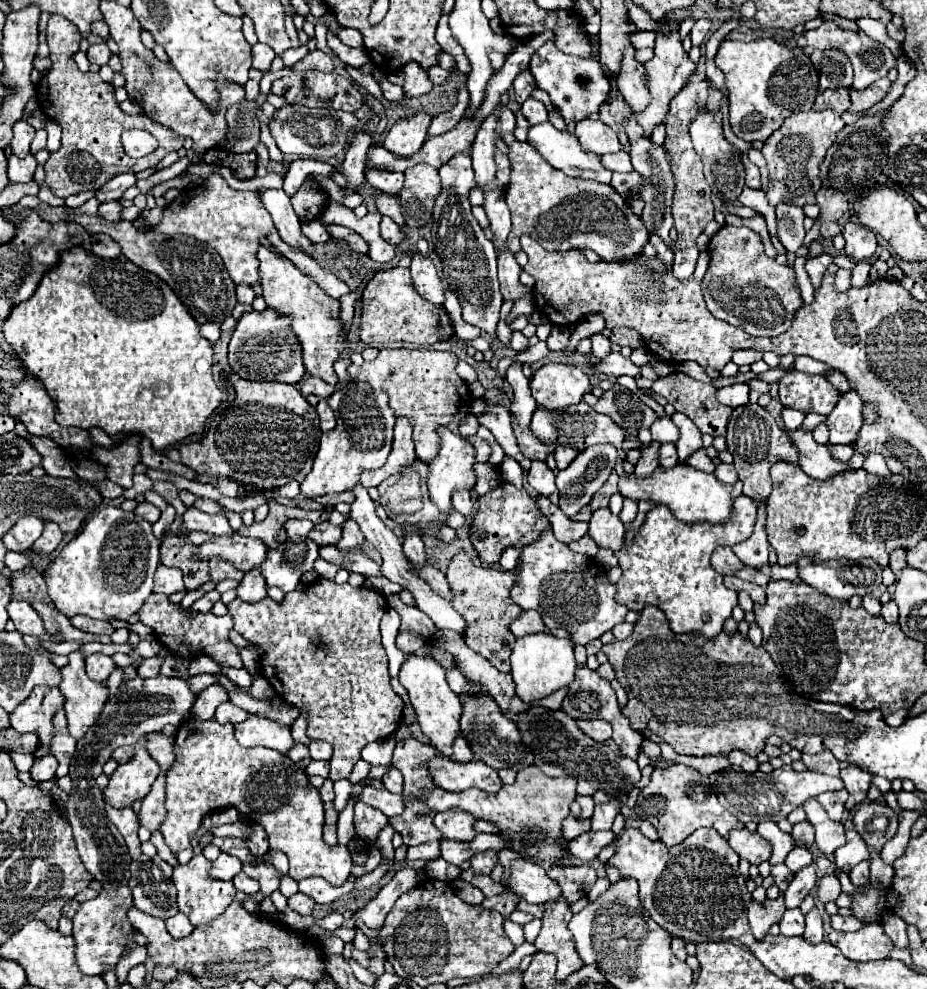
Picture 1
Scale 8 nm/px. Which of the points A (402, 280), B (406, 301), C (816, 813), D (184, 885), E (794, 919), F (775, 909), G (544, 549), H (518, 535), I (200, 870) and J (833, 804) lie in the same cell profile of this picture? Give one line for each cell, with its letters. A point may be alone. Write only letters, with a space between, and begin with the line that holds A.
A B
C
D I
E
F
G
H
J

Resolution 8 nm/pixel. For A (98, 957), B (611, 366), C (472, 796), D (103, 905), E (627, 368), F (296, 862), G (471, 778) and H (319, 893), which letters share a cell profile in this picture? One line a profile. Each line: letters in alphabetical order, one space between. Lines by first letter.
A D
B E
C
F
G
H

